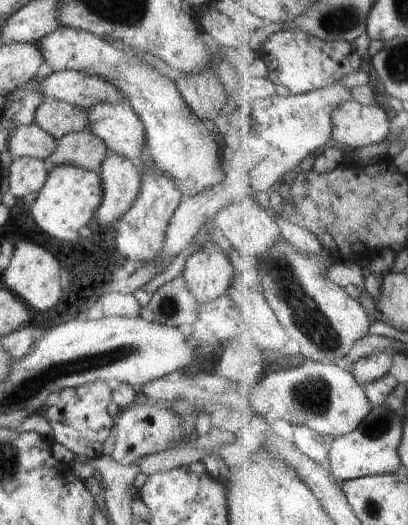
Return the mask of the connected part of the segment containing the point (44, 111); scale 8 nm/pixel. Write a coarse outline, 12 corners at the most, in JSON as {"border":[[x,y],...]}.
{"border":[[46,98],[36,124],[60,140],[88,127],[87,110]]}

